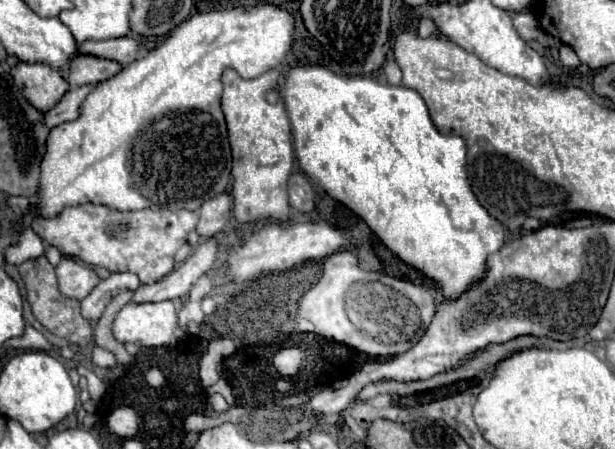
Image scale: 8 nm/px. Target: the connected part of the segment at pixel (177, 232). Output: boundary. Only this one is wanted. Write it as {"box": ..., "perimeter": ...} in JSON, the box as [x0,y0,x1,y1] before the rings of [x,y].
{"box":[31,204,199,282],"perimeter":[[[81,204],[65,208],[55,218],[33,218],[31,228],[65,256],[75,256],[109,272],[135,272],[141,282],[155,282],[175,268],[175,252],[187,242],[187,234],[197,226],[197,220],[199,214],[189,210],[119,212],[107,206]]]}

